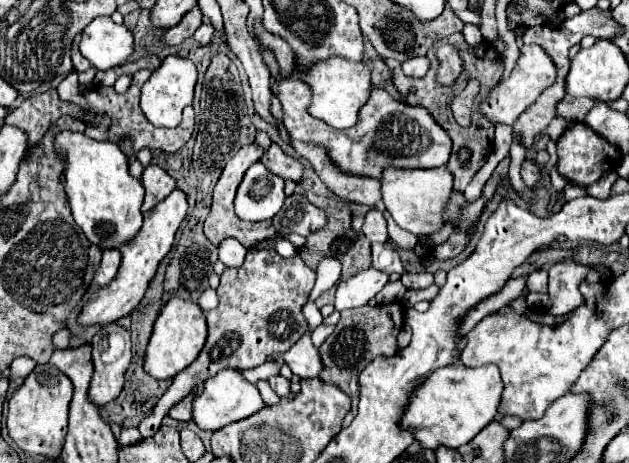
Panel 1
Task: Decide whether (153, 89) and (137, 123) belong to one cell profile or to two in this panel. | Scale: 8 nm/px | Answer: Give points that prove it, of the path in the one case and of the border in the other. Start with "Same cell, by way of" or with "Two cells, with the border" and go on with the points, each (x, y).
Two cells, with the border (153, 72), (142, 87), (140, 99), (142, 111), (152, 125), (161, 128), (177, 127), (181, 123), (183, 110), (187, 106), (192, 106)

